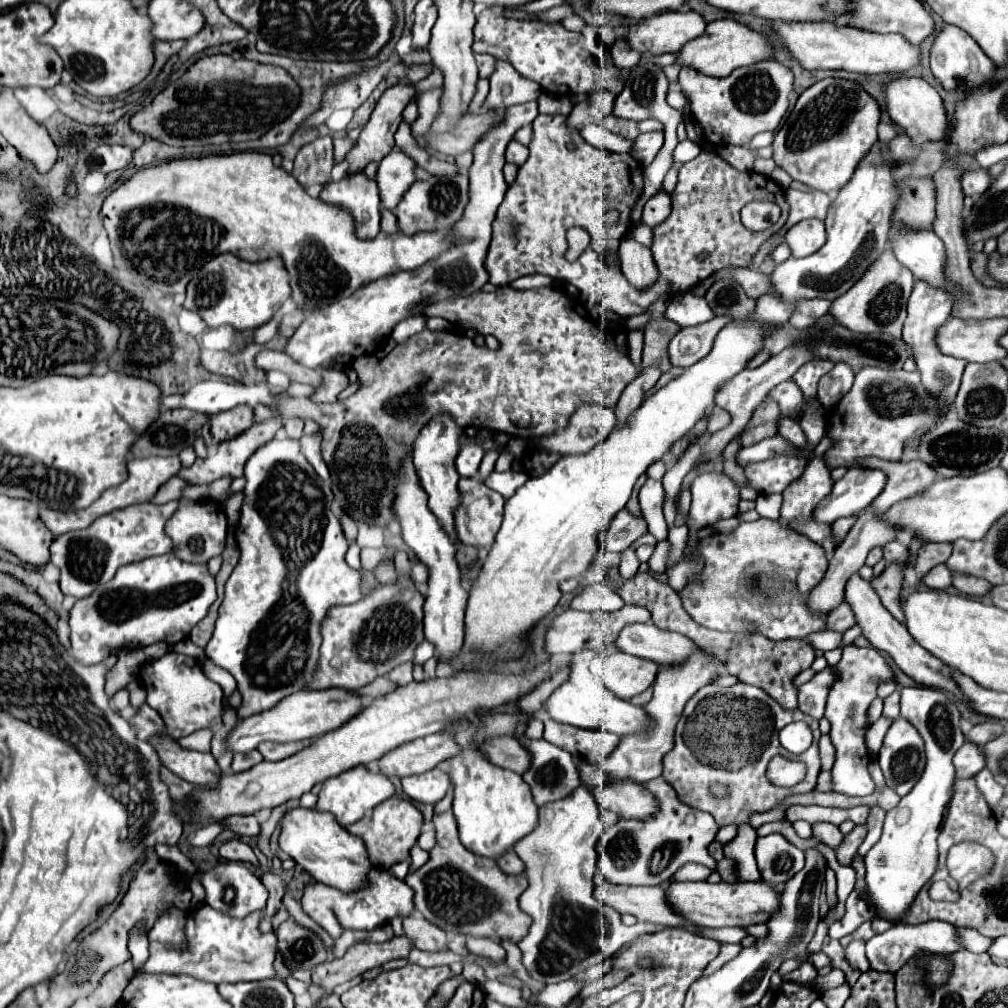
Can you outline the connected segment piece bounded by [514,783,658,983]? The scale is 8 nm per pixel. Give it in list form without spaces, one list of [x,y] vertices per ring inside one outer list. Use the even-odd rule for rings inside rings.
[[[582,783],[568,797],[540,807],[538,827],[516,843],[516,855],[526,865],[528,889],[520,907],[532,917],[524,939],[518,941],[522,965],[530,977],[546,977],[546,983],[572,979],[588,967],[614,955],[624,943],[642,933],[658,931],[652,923],[624,925],[620,913],[604,907],[592,897],[596,873],[596,843],[604,831],[602,809],[590,785]]]

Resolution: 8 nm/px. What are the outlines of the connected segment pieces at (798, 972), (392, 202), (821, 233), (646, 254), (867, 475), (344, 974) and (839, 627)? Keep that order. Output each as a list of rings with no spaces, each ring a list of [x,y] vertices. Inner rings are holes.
[[[806,961],[806,963],[802,963],[802,967],[798,967],[798,969],[790,971],[790,973],[786,973],[786,975],[782,975],[782,979],[804,985],[804,983],[810,983],[812,981],[812,975],[814,973],[816,973],[816,969],[812,967],[812,961]]]
[[[392,149],[378,167],[376,181],[380,185],[380,197],[384,207],[394,209],[408,187],[416,181],[416,163],[400,149]]]
[[[804,219],[788,229],[786,243],[794,257],[808,257],[816,253],[826,241],[824,223],[820,219]]]
[[[632,235],[624,237],[620,243],[620,263],[632,285],[646,289],[656,279],[656,265],[648,247],[640,245]]]
[[[848,469],[846,475],[834,483],[832,493],[820,501],[820,505],[814,509],[814,519],[824,523],[824,525],[832,525],[836,519],[840,517],[856,517],[864,507],[868,507],[884,489],[886,485],[886,475],[880,469]]]
[[[396,935],[386,943],[356,943],[344,957],[318,965],[312,973],[312,983],[320,983],[332,993],[336,985],[362,975],[366,969],[380,967],[392,959],[406,959],[412,947],[412,939],[406,935]]]
[[[842,601],[836,609],[832,609],[832,611],[828,613],[828,629],[832,629],[832,631],[844,633],[844,631],[850,629],[854,623],[856,623],[854,611],[852,611],[852,607],[850,607],[846,601]]]

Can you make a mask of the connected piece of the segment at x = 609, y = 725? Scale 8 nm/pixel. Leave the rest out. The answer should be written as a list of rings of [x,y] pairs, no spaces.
[[[582,653],[574,655],[572,661],[576,661],[576,665],[572,665],[570,677],[564,685],[560,685],[544,703],[544,711],[548,713],[550,719],[558,721],[558,723],[566,723],[566,725],[574,725],[574,727],[582,727],[582,729],[604,729],[610,733],[616,733],[618,737],[646,729],[648,727],[648,717],[642,711],[642,707],[632,705],[630,701],[624,701],[620,697],[616,697],[612,691],[608,691],[598,677],[594,677],[588,669],[588,661],[590,661],[592,653]]]

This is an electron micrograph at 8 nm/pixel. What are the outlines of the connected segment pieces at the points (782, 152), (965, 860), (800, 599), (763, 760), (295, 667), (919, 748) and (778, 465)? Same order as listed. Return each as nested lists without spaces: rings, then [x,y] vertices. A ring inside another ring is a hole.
[[[826,77],[798,97],[796,107],[774,137],[774,161],[794,181],[834,195],[852,179],[856,165],[878,141],[878,121],[880,105],[860,83]]]
[[[952,847],[948,851],[948,871],[960,889],[986,875],[994,865],[994,855],[986,847]]]
[[[758,519],[740,523],[730,535],[702,539],[700,555],[704,557],[702,575],[680,593],[684,609],[700,625],[738,633],[752,621],[774,641],[826,631],[826,615],[808,609],[808,593],[824,579],[828,559],[824,549],[806,535],[784,529],[778,521]]]
[[[738,683],[734,687],[708,685],[688,701],[676,727],[676,745],[664,757],[662,777],[676,789],[682,803],[710,813],[720,827],[730,823],[744,825],[752,813],[776,809],[786,797],[796,793],[810,793],[816,787],[820,773],[818,739],[820,729],[814,717],[802,713],[800,709],[784,709],[760,687],[746,683]],[[792,721],[806,721],[814,733],[814,743],[808,751],[802,753],[802,757],[782,749],[778,741],[778,731]],[[774,755],[782,755],[792,761],[802,759],[802,763],[808,767],[806,779],[794,787],[772,785],[766,779],[766,767]],[[714,781],[722,781],[730,789],[726,799],[716,799],[710,795]]]
[[[274,437],[248,459],[244,501],[238,521],[238,549],[240,561],[226,583],[226,597],[220,605],[214,635],[206,645],[206,655],[212,663],[226,669],[238,683],[242,707],[238,717],[248,717],[268,711],[284,697],[304,689],[316,675],[322,621],[330,607],[350,605],[364,597],[362,573],[348,567],[344,555],[348,541],[342,533],[340,521],[332,513],[332,491],[320,491],[320,477],[300,451],[300,441],[288,437]]]
[[[904,717],[892,721],[884,737],[878,761],[886,777],[886,785],[900,797],[910,793],[922,777],[926,765],[924,741]]]
[[[780,455],[772,457],[772,461],[762,461],[756,465],[748,465],[744,475],[748,479],[746,487],[756,489],[758,493],[782,493],[792,481],[796,481],[806,467],[806,459],[796,455]]]

